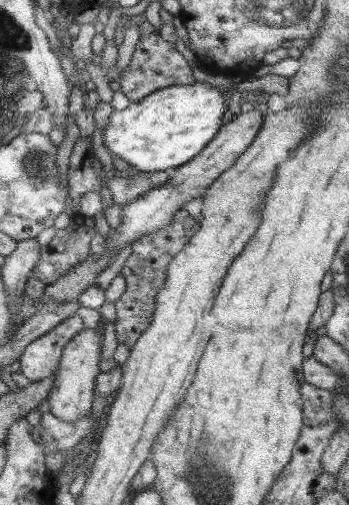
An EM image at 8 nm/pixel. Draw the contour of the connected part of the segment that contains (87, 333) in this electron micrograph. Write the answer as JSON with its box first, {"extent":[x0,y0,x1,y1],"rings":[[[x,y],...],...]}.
{"extent":[49,328,102,423],"rings":[[[84,328],[65,346],[61,356],[60,367],[55,372],[53,390],[49,392],[50,413],[66,423],[76,423],[86,417],[95,400],[94,384],[98,376],[98,360],[100,360],[100,340],[102,336],[95,328]]]}

